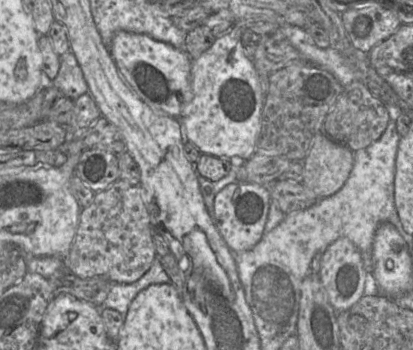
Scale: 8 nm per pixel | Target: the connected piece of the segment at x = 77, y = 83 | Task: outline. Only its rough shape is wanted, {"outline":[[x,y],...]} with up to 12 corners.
{"outline":[[70,50],[60,56],[53,85],[72,100],[89,92]]}

